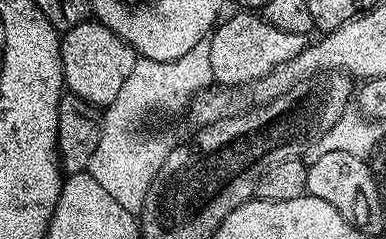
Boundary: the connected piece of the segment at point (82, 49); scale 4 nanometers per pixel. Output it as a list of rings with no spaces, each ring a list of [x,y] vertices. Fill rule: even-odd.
[[[85,21],[67,28],[60,40],[60,56],[65,88],[82,101],[101,109],[108,107],[110,101],[118,97],[138,58],[125,39],[99,21]]]

